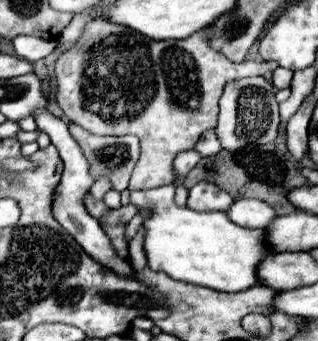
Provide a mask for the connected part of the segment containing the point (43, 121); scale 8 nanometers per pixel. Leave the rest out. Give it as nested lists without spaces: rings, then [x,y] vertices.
[[[45,108],[33,112],[33,118],[35,118],[35,122],[37,122],[37,128],[43,130],[43,132],[47,132],[47,136],[51,138],[51,144],[59,150],[59,156],[61,156],[61,160],[63,160],[63,164],[65,164],[65,166],[63,166],[61,184],[57,186],[57,192],[53,192],[53,216],[55,216],[55,220],[77,240],[77,244],[79,244],[93,260],[97,260],[99,264],[103,264],[103,266],[107,266],[109,270],[117,272],[121,278],[135,278],[135,272],[133,272],[133,268],[129,266],[129,262],[127,262],[125,258],[117,256],[117,250],[113,248],[109,236],[107,236],[107,234],[103,232],[103,228],[99,226],[99,220],[93,218],[93,216],[89,216],[89,212],[87,212],[87,208],[85,208],[85,202],[83,202],[83,200],[85,200],[85,194],[89,192],[89,188],[91,188],[91,184],[93,184],[93,178],[89,176],[89,162],[85,160],[85,156],[83,156],[79,144],[77,144],[77,142],[73,140],[73,136],[69,134],[67,124],[65,124],[61,118],[57,118],[55,114],[51,114],[49,110],[45,110]]]

